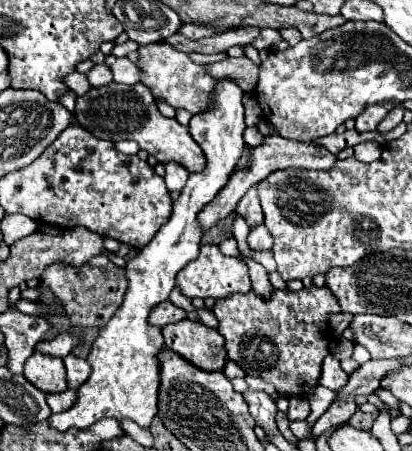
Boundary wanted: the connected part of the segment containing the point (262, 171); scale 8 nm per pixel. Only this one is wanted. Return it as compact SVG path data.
M265 135L263 143L253 147L247 165L239 167L227 181L227 185L217 193L217 197L199 213L199 223L203 225L203 229L213 227L217 221L229 217L237 203L243 199L243 195L247 193L247 189L259 181L263 181L269 173L277 171L277 169L287 169L287 167L299 167L299 169L331 169L331 165L335 163L335 155L331 155L325 147L317 145L315 141L293 141L293 139L283 139L279 135Z

